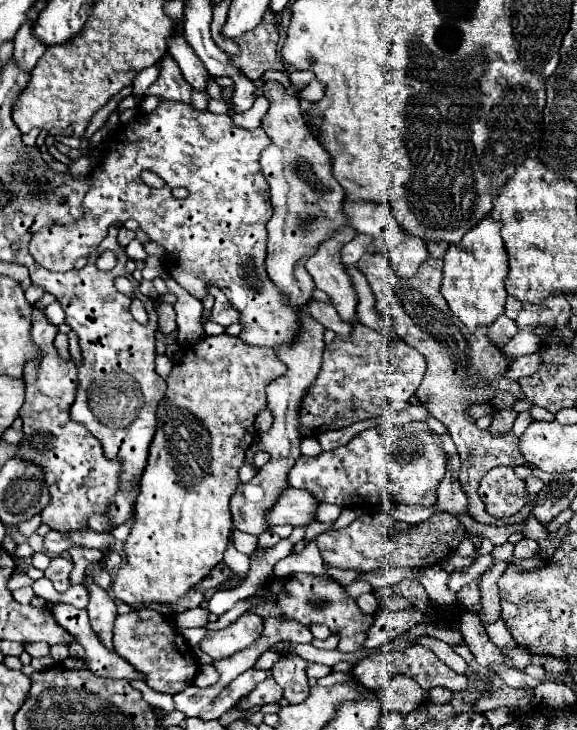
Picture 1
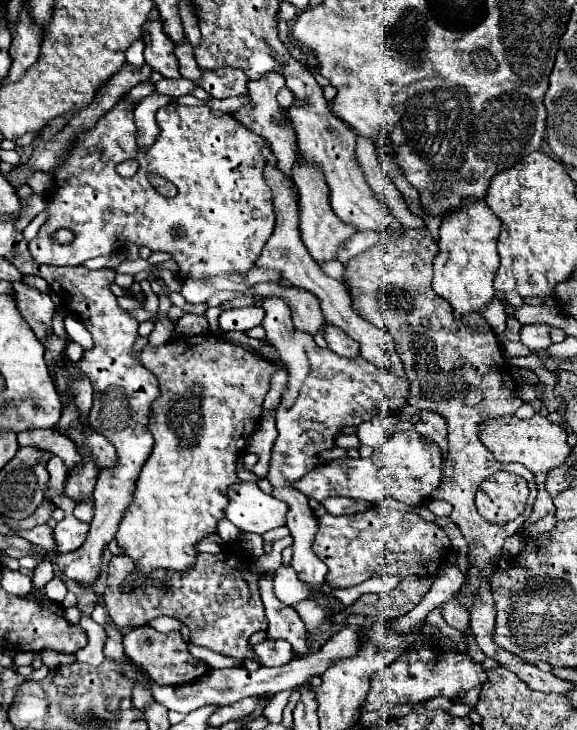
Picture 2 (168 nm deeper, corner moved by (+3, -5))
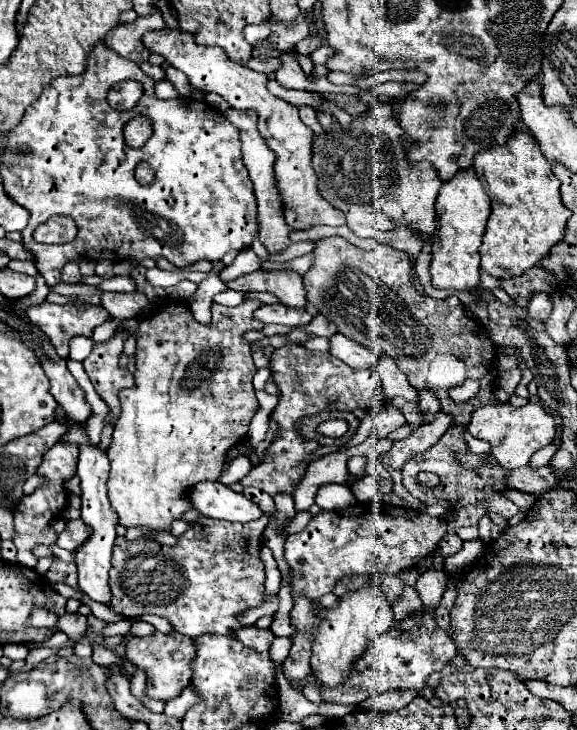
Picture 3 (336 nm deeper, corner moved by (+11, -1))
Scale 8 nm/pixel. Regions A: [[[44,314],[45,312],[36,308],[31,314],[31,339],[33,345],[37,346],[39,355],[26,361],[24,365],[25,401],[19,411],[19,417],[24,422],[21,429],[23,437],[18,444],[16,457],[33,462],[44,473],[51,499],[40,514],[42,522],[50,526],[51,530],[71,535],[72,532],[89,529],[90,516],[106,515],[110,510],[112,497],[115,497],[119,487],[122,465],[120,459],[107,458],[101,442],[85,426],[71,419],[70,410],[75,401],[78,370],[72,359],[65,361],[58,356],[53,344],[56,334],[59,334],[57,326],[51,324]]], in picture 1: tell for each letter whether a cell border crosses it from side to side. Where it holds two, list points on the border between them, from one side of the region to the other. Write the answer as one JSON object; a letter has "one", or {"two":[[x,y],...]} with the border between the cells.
{"A":"one"}

